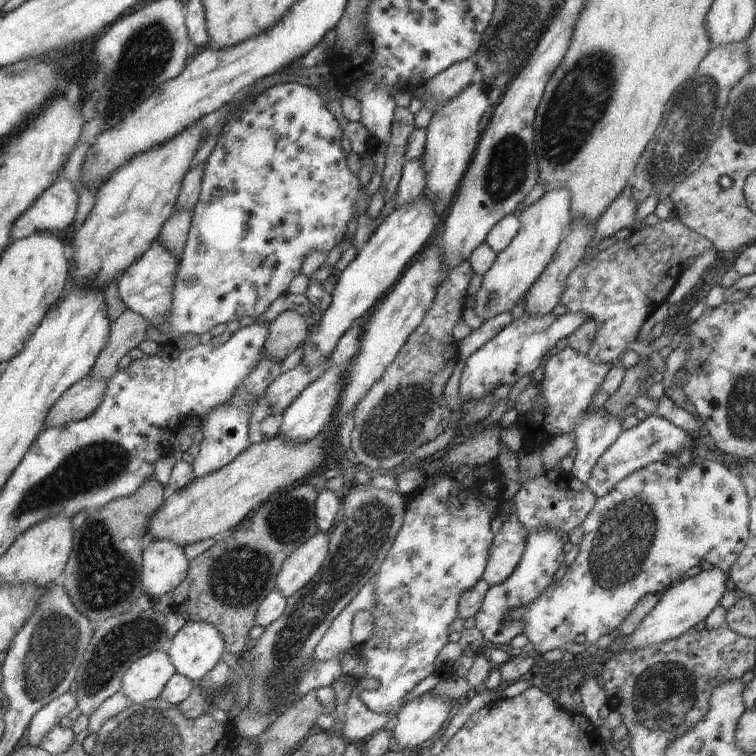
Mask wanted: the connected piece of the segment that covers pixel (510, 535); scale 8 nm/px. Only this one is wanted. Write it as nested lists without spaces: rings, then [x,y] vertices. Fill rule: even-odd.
[[[515,510],[507,519],[503,519],[503,525],[489,548],[489,557],[483,572],[483,579],[490,587],[500,584],[514,572],[522,558],[527,535]]]

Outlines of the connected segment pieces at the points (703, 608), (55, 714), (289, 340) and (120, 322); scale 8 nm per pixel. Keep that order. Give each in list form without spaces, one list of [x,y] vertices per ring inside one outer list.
[[[716,567],[709,571],[701,571],[688,579],[680,579],[658,596],[659,601],[651,613],[644,618],[639,628],[631,634],[627,643],[625,638],[618,642],[614,652],[616,650],[633,651],[634,649],[644,648],[649,644],[660,644],[678,638],[681,634],[696,626],[698,622],[702,622],[714,608],[720,605],[720,599],[730,587],[728,575]]]
[[[74,691],[52,699],[33,716],[24,734],[23,742],[38,747],[42,737],[46,736],[53,726],[60,725],[60,720],[68,716],[76,707],[77,698]]]
[[[283,312],[269,324],[269,335],[263,346],[262,354],[278,363],[292,354],[307,337],[310,320],[295,312]]]
[[[126,310],[110,325],[103,349],[97,356],[91,374],[95,378],[109,379],[118,371],[118,362],[132,348],[146,347],[149,320],[141,314]]]

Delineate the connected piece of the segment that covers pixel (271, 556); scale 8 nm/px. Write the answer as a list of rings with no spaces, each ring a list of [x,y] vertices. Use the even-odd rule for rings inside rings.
[[[303,480],[300,484],[302,486],[296,484],[292,488],[282,489],[282,492],[278,491],[278,494],[270,495],[257,510],[241,520],[234,529],[217,535],[213,547],[189,561],[186,578],[169,592],[174,602],[172,606],[174,613],[181,614],[190,623],[204,621],[217,627],[225,642],[225,652],[238,657],[243,653],[248,633],[255,626],[256,611],[266,596],[275,589],[276,577],[283,562],[319,531],[314,512],[314,503],[319,494],[312,481]]]

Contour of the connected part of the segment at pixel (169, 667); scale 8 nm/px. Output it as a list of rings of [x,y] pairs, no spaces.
[[[152,651],[129,666],[123,674],[121,692],[138,704],[158,699],[168,679],[176,672],[168,653]]]

